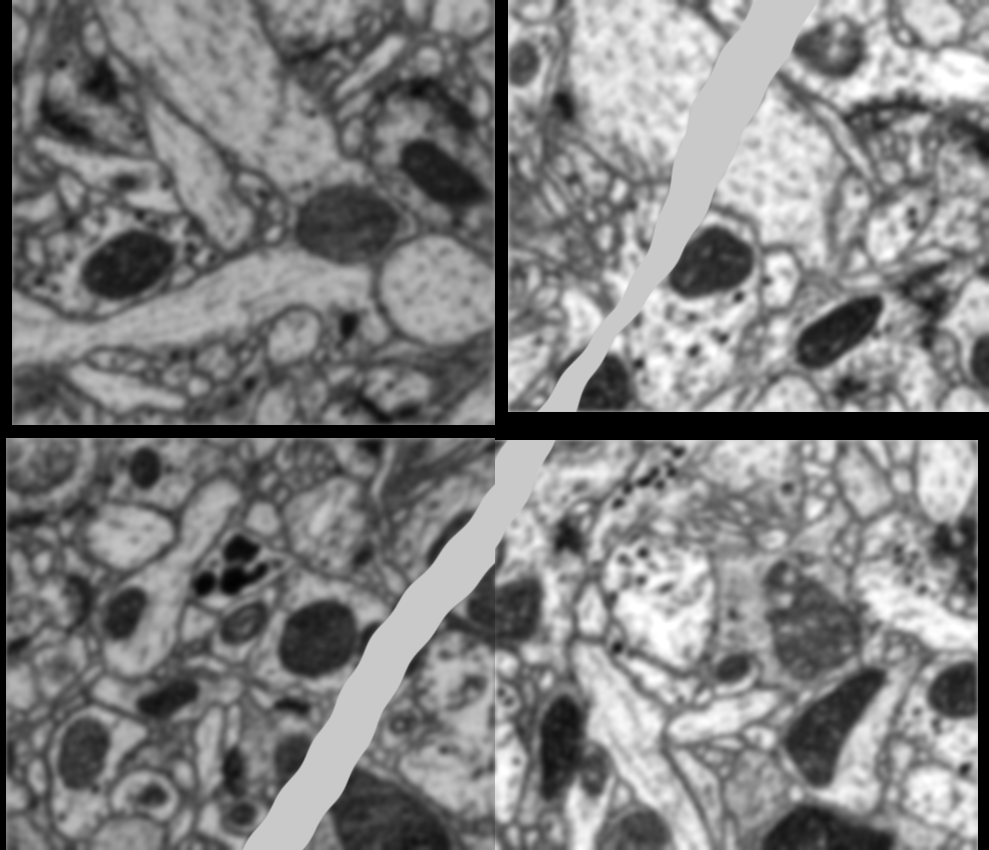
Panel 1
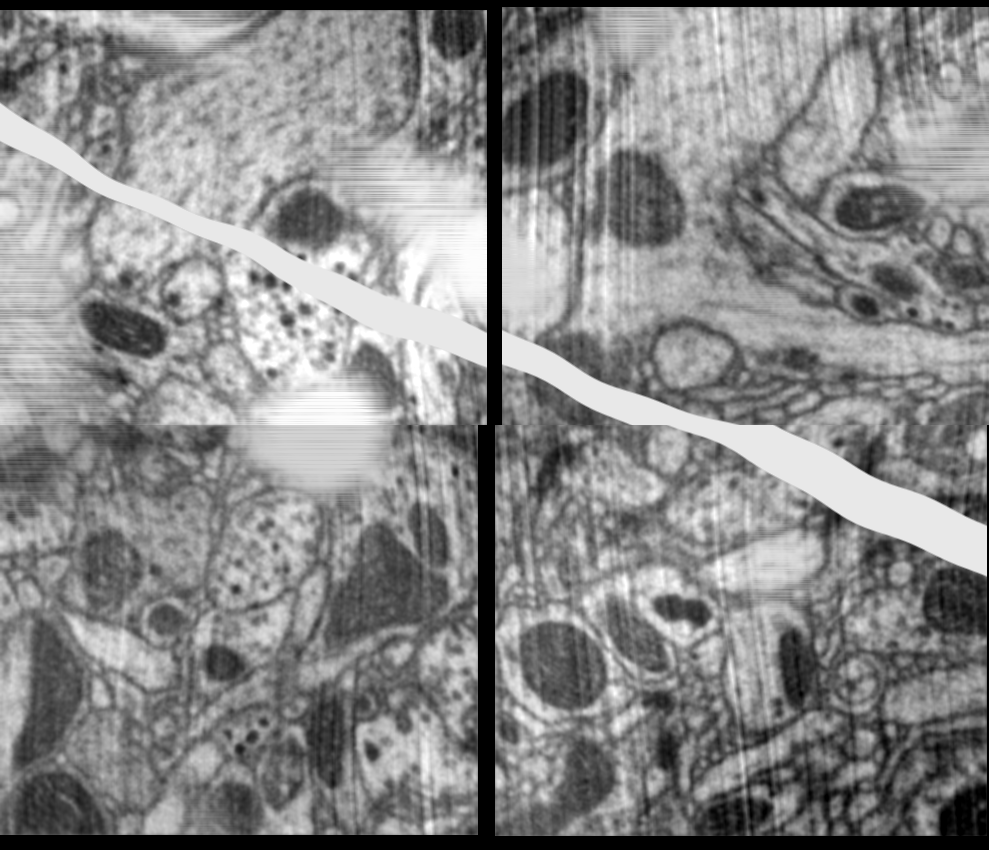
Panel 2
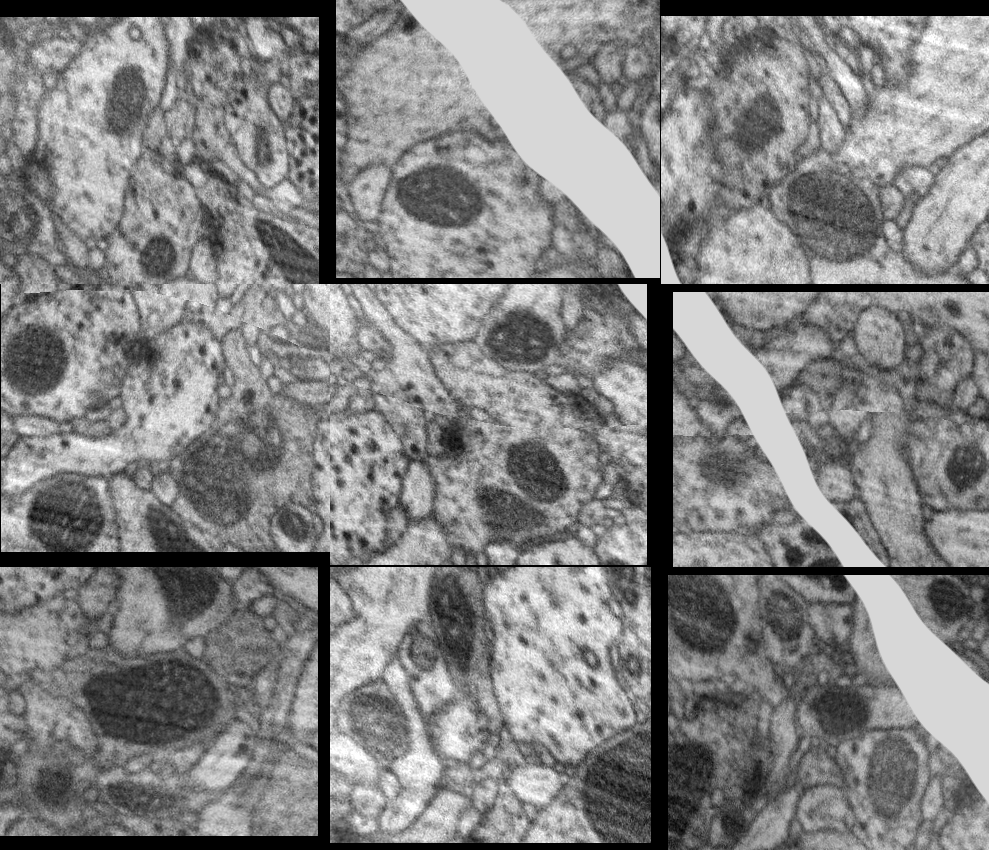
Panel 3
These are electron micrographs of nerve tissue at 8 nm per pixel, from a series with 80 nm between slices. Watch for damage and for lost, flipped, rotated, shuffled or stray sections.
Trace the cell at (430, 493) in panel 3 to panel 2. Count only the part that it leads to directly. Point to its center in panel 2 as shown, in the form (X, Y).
(312, 591)

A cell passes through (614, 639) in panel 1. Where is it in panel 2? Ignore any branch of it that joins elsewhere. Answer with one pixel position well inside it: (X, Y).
(228, 649)

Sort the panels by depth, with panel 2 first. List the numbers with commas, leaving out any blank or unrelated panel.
2, 1, 3

